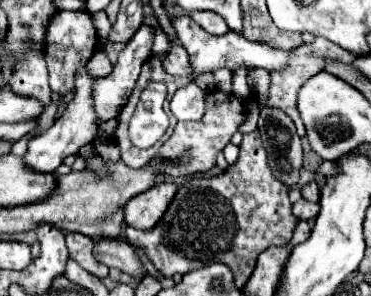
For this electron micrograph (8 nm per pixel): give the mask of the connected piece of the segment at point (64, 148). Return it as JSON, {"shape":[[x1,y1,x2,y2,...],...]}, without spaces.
{"shape":[[87,65,77,71,73,99,71,99,71,103,67,103,63,115,55,119,55,123,53,123,51,129,47,129,45,133,39,133,37,137,33,137,29,141,27,155,23,157,27,167,31,167,35,171,41,171,41,173,55,173,65,155,75,155,81,145,97,139,97,135,99,135,99,123,97,123,95,105,93,105,93,83,95,81,97,81,97,77,93,77,89,73]]}

